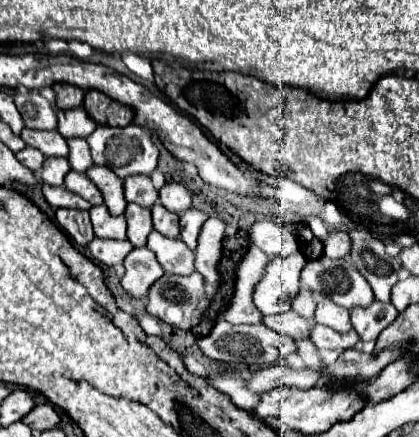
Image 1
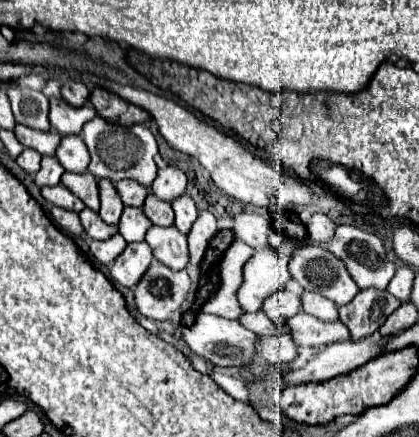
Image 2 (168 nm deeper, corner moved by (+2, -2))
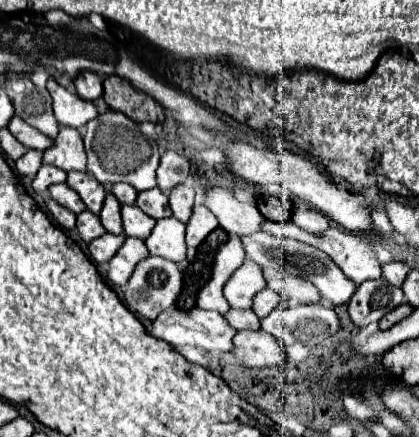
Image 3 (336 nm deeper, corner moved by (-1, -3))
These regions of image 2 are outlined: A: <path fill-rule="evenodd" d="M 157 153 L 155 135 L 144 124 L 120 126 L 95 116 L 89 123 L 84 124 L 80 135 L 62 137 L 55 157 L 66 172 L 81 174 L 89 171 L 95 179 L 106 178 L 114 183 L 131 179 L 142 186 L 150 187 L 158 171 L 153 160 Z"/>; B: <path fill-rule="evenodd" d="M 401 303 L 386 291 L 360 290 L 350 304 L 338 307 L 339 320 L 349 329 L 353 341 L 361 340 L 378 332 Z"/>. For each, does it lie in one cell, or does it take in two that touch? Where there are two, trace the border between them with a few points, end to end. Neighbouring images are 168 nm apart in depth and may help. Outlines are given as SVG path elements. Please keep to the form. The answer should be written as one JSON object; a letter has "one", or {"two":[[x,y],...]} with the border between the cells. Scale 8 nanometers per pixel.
{"A":{"two":[[80,134],[89,154],[88,170]]},"B":"one"}

